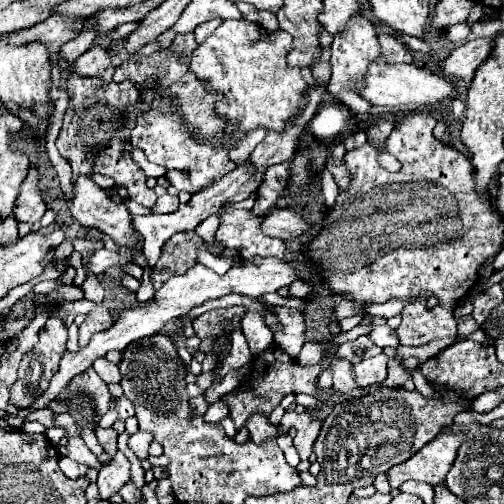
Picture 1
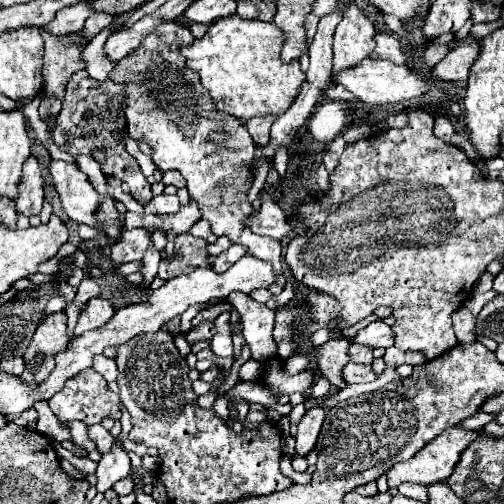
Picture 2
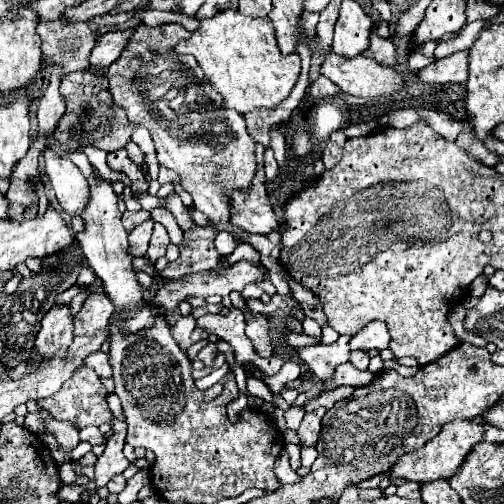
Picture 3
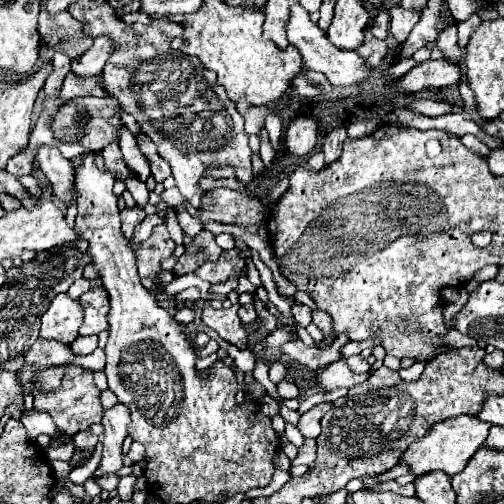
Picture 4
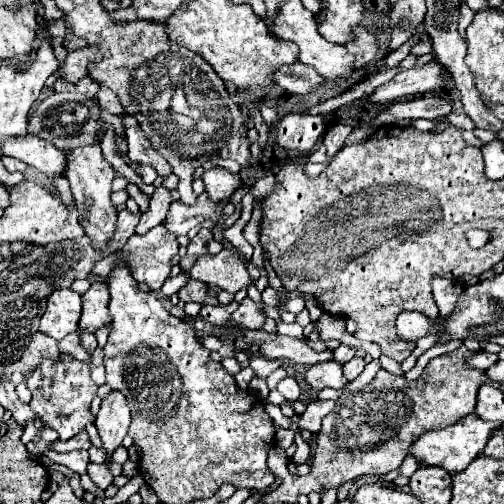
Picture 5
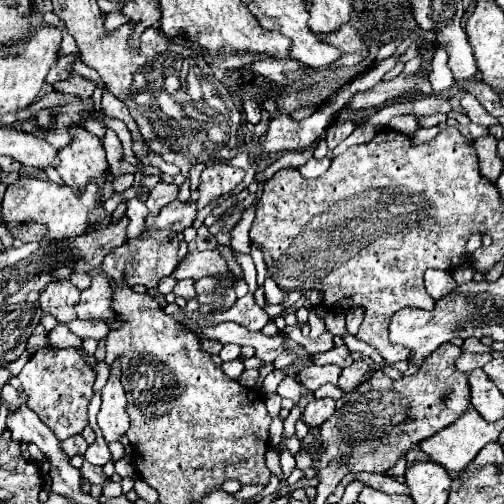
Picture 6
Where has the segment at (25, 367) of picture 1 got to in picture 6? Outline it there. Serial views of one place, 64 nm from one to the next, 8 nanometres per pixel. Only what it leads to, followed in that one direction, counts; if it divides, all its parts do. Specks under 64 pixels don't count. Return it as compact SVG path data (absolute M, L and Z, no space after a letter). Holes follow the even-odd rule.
M52 280L40 292L40 308L64 324L76 318L74 304L78 302L78 298L80 290L70 280Z

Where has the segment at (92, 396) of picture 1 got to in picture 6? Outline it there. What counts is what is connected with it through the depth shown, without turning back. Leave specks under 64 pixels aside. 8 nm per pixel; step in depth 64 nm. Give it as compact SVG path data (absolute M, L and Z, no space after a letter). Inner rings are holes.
M42 348L38 350L18 374L24 392L28 394L26 406L38 414L38 418L52 428L58 440L80 434L88 426L88 402L94 394L94 370L84 362L76 348Z

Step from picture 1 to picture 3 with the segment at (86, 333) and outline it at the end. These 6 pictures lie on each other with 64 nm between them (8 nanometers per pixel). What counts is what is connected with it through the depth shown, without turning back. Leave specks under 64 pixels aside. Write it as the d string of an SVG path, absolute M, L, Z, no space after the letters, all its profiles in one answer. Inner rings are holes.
M92 292L84 300L78 318L82 320L84 326L76 326L76 330L104 330L108 326L108 320L112 316L114 308L112 302L104 292Z

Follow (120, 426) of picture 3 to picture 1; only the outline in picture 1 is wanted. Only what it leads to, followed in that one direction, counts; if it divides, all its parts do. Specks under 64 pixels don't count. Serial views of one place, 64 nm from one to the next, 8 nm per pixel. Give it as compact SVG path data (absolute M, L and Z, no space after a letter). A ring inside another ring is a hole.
M124 454L112 456L110 462L104 462L98 470L98 492L102 500L110 500L126 482L130 480L130 462Z

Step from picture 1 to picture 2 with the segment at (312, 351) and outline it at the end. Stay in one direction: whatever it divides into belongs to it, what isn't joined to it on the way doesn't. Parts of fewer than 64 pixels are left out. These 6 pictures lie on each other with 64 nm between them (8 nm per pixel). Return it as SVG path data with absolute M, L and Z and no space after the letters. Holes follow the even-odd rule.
M294 354L292 358L286 358L286 360L284 360L284 372L292 376L292 374L298 374L298 372L302 372L304 368L308 368L308 364L310 364L308 356L304 356L304 354Z

